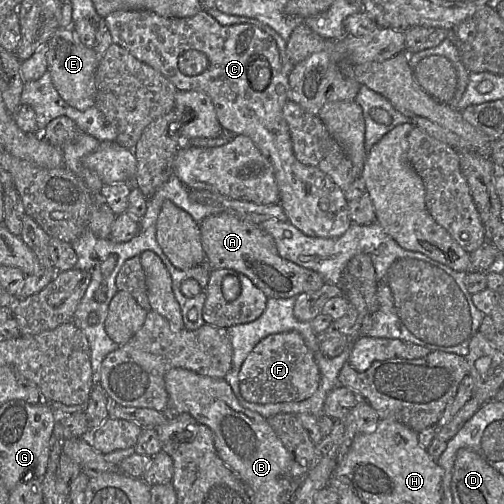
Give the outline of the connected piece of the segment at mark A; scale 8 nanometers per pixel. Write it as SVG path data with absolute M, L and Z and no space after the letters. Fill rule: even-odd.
M226 211L206 217L200 223L206 263L211 270L229 269L245 275L268 298L291 298L319 290L326 284L316 271L282 258L273 237L258 225Z

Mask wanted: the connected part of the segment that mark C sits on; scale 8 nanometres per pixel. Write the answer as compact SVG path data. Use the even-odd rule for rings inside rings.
M121 10L110 13L105 17L105 22L113 43L159 71L177 90L207 94L224 131L248 136L253 141L272 164L280 193L279 204L293 226L311 237L336 238L344 234L352 223L344 191L318 168L299 162L293 153L289 127L282 113L284 105L289 101L289 78L283 73L280 53L271 36L247 23L221 25L203 10L187 18L167 18L147 10Z

